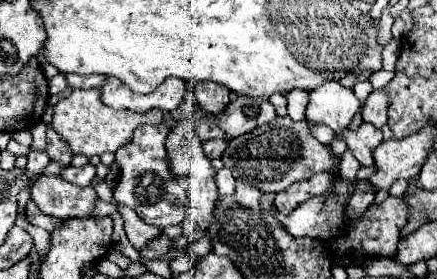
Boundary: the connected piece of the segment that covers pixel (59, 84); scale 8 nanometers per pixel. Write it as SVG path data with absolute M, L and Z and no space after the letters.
M59 73L48 80L48 88L50 95L58 95L67 87L67 82L64 74Z

